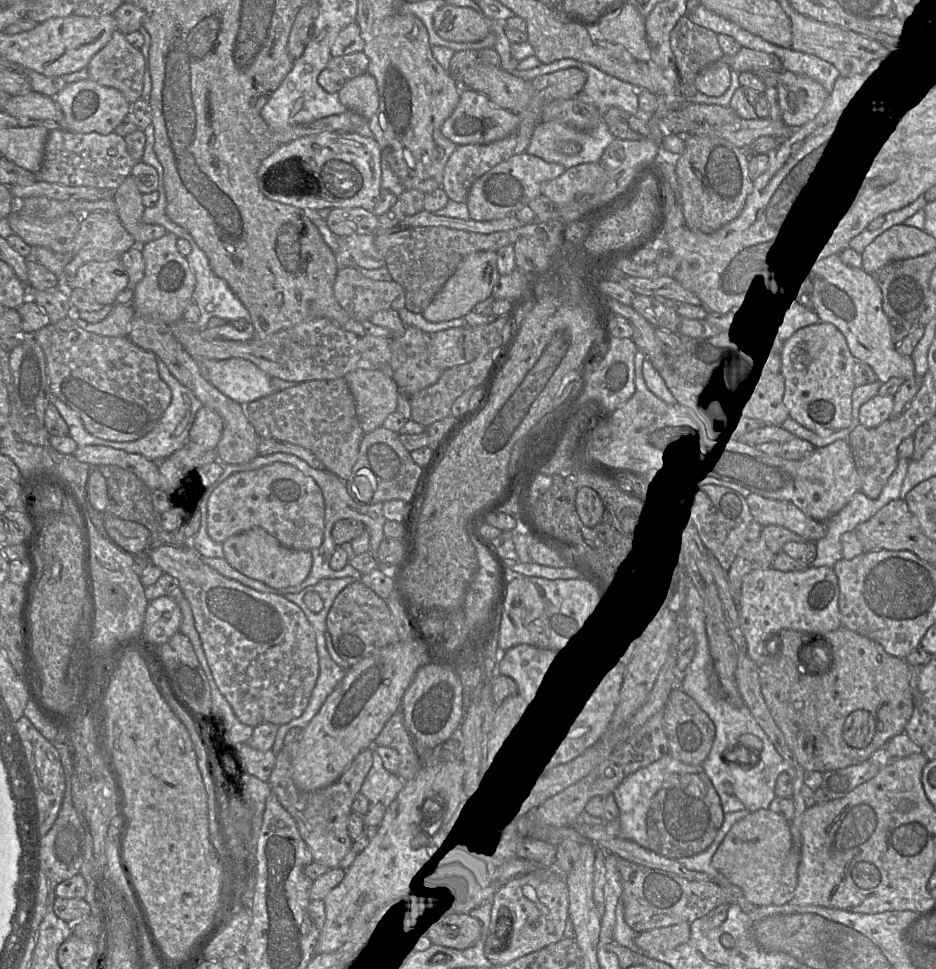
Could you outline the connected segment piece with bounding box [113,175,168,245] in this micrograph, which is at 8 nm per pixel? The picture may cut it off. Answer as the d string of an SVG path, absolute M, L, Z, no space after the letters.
M131 175L125 178L113 192L117 214L122 225L132 235L138 245L144 245L164 236L168 231L160 225L145 224L142 215L145 207L142 195Z

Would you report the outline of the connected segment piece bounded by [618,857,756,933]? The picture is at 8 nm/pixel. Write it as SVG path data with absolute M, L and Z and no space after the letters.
M621 857L618 858L618 870L622 879L624 920L637 933L681 922L691 923L721 904L735 903L745 913L756 908L737 886L726 889L715 882L688 880L672 872L643 866Z

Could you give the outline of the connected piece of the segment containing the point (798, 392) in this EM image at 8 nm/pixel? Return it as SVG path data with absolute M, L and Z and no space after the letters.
M820 321L792 335L788 341L785 341L782 352L783 404L788 409L789 417L821 437L847 428L852 422L852 393L856 387L853 366L856 361L848 348L844 335L831 323Z

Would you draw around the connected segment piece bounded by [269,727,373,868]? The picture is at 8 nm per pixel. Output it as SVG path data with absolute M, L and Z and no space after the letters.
M294 727L287 732L283 747L276 756L269 785L280 804L296 821L300 836L307 844L313 860L329 868L336 868L352 848L353 841L348 831L348 819L352 813L352 804L373 765L373 749L367 748L361 751L339 779L329 786L315 791L301 791L293 780L292 759L297 752L303 730Z

